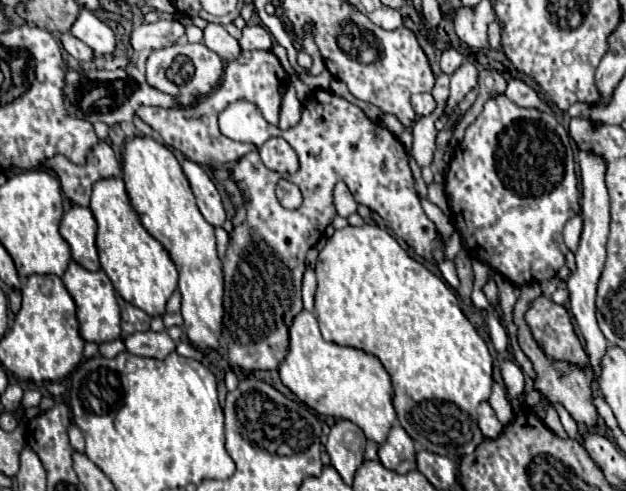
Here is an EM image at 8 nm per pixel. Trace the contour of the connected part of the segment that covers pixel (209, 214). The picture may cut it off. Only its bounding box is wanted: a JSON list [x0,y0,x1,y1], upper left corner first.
[177,156,225,226]

